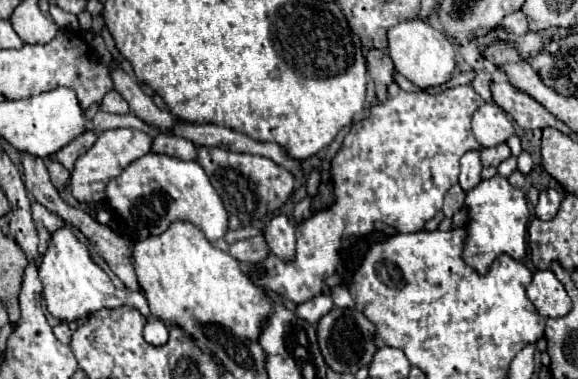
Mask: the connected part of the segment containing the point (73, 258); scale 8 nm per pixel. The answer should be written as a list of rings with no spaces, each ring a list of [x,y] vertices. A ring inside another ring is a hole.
[[[60,228],[58,232],[52,234],[50,246],[48,246],[46,254],[42,256],[42,264],[40,264],[38,272],[40,272],[40,280],[44,284],[42,296],[46,300],[46,308],[60,322],[74,322],[74,320],[80,320],[102,308],[118,308],[118,306],[126,306],[126,304],[138,308],[144,316],[150,316],[146,298],[140,292],[126,294],[126,290],[114,288],[108,274],[90,260],[86,246],[76,240],[76,236],[70,228]]]

